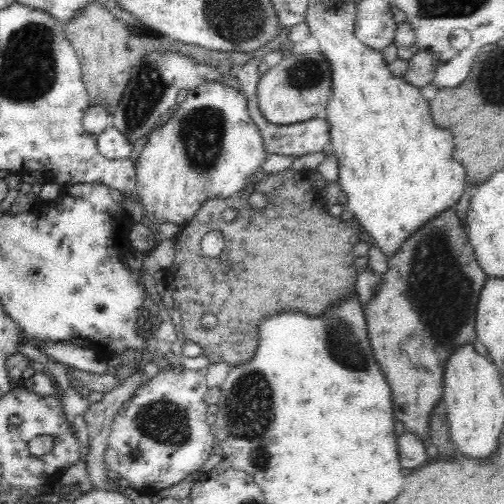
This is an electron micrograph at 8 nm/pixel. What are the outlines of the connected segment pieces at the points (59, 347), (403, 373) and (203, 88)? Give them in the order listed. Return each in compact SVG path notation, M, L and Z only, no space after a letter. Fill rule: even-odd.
M44 341L43 343L34 343L34 348L38 348L42 354L51 358L54 362L67 364L71 368L94 374L104 374L108 367L106 361L101 361L92 349L82 348L72 343L59 343Z
M448 210L424 226L420 226L394 256L388 256L388 272L382 278L380 290L374 292L372 302L366 308L366 324L368 324L368 338L371 349L392 395L393 415L406 426L406 432L411 432L429 444L428 424L430 415L436 404L443 398L442 378L446 360L453 356L458 346L473 344L477 336L475 333L476 312L480 293L486 284L487 274L478 266L474 249L469 238L464 233L463 225L454 210ZM406 338L420 338L422 350L430 352L434 370L424 368L422 364L412 364L410 356L402 348L402 340Z
M202 82L200 86L196 86L196 88L188 92L186 100L182 102L171 119L157 129L153 130L152 128L152 130L150 130L151 132L148 134L148 143L142 149L137 160L137 167L135 168L139 204L142 205L146 218L156 218L158 222L168 222L168 224L175 224L182 228L187 225L194 216L197 216L200 208L209 199L224 199L228 198L228 196L234 196L234 194L241 192L251 184L250 179L248 178L250 178L254 172L261 170L261 164L266 160L268 153L266 152L266 149L264 149L264 142L260 129L258 129L258 125L256 125L252 118L250 118L248 106L247 97L242 92L239 92L230 86L226 86L221 82Z

